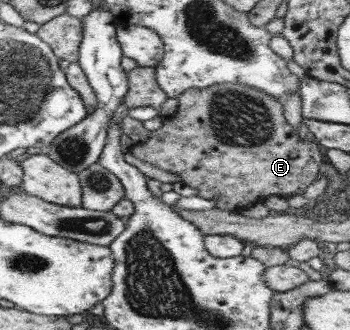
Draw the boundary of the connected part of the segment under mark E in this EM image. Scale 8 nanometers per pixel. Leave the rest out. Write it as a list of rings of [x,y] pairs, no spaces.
[[[227,83],[203,89],[193,88],[186,91],[177,100],[178,110],[175,114],[172,117],[163,119],[163,126],[158,131],[152,132],[152,136],[149,137],[148,141],[133,144],[129,152],[131,152],[134,157],[148,162],[153,166],[176,173],[180,176],[181,182],[184,185],[198,191],[200,198],[213,200],[215,196],[222,194],[221,199],[216,201],[217,207],[223,210],[241,211],[248,204],[261,203],[267,196],[287,198],[303,195],[305,194],[305,188],[311,187],[311,185],[315,183],[315,180],[318,179],[319,172],[321,172],[321,162],[323,162],[323,156],[321,156],[321,154],[323,154],[323,152],[321,152],[322,146],[319,146],[319,142],[310,135],[304,139],[301,138],[299,132],[297,132],[293,126],[289,126],[289,122],[287,122],[287,118],[285,118],[285,114],[283,114],[283,102],[274,98],[271,94],[262,92],[257,88],[251,88],[247,84]]]

